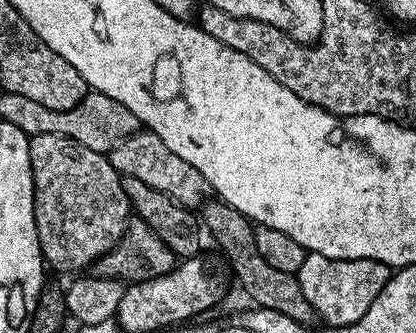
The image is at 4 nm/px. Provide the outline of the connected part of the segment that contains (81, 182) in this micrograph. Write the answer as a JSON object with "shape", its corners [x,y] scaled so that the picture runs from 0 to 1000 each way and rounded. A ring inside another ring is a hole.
{"shape":[[[127,399],[70,411],[82,529],[84,682],[108,790],[178,823],[272,754],[305,688],[317,637],[293,568],[291,526],[252,459],[207,444],[166,411]]]}

